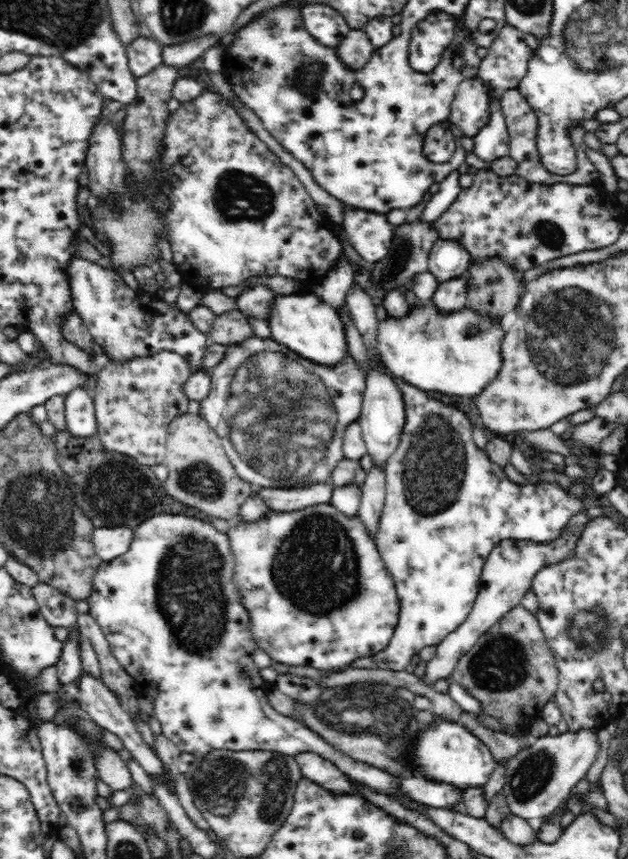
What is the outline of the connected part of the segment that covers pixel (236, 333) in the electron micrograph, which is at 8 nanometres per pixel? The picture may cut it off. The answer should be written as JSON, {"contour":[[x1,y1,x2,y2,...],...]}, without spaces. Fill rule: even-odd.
{"contour":[[238,309,217,315,210,334,214,343,224,346,240,344,254,336,249,319]]}

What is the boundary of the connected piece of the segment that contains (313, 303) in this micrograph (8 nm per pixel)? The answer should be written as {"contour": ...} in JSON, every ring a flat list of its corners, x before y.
{"contour":[[313,292,304,295,278,295,270,308,267,323,271,339,316,364,338,366,348,356,346,332,339,314]]}

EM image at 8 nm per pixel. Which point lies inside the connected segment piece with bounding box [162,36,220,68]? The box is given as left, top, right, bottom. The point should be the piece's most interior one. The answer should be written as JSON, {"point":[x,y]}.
{"point":[176,55]}

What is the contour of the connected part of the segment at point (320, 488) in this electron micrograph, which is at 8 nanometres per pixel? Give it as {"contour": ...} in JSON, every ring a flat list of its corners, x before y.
{"contour":[[329,482,314,483,298,488,266,488,253,487,252,492,258,493,268,510,290,512,302,510,317,504,328,504,335,486]]}

